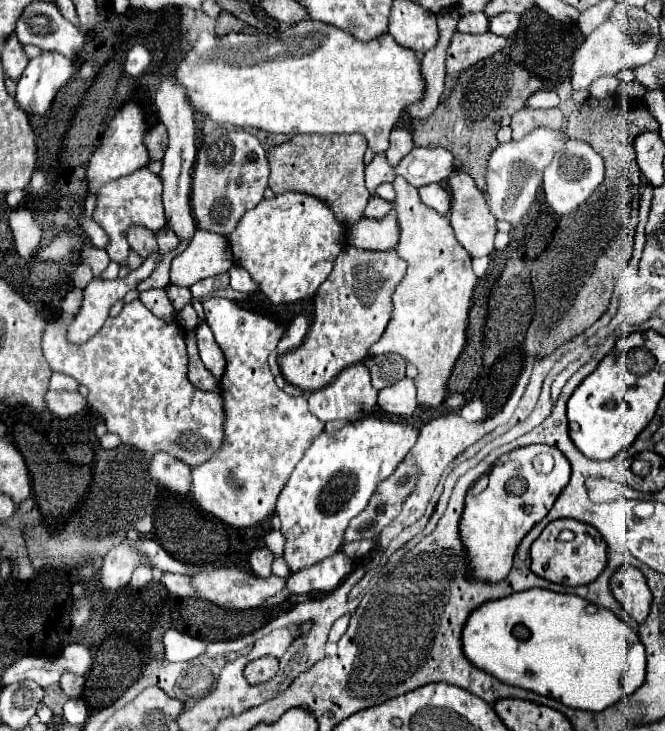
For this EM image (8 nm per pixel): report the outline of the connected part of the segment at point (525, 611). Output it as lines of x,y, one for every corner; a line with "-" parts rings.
530,588
484,602
470,612
462,628
464,656
470,660
470,664
488,672
490,676
496,676
504,684
556,698
568,708
602,712
642,686
646,676
646,654
638,632
622,622
614,612
596,608
596,612
590,614
586,606
588,600
576,594
558,594
544,588

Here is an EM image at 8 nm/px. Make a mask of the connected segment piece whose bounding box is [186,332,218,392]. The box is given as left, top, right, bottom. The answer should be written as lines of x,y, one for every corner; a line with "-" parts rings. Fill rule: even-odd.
186,334
186,346
188,346
188,356
190,356
190,364
188,364
188,378
190,382
200,388
200,390
218,390
218,378
202,364
200,356
198,356
198,346
196,346
196,334

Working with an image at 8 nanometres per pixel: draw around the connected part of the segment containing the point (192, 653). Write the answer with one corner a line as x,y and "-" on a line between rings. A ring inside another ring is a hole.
168,630
164,634
164,654
168,662
186,662
186,660
194,660
204,652
206,644
198,638
192,638
188,634
176,632
176,630

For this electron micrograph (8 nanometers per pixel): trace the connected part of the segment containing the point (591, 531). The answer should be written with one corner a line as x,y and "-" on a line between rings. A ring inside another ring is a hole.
560,518
556,522
550,522
544,532
536,538
536,542
530,548
530,560
532,560
532,572
544,580
550,582
562,582
566,586
582,586
594,582
600,572
606,566
606,542
602,540
600,532
594,526
588,526
584,522
572,520
572,518
-
562,530
572,530
574,540
562,542
558,540

